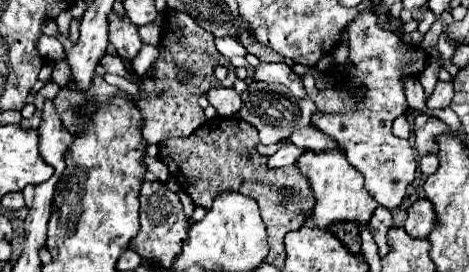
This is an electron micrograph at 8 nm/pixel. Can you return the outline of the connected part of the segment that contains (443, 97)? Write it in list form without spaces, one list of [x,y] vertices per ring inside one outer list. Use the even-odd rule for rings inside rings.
[[[437,81],[433,95],[427,99],[427,107],[431,107],[431,109],[445,107],[451,103],[451,99],[453,99],[453,83],[451,81]]]

